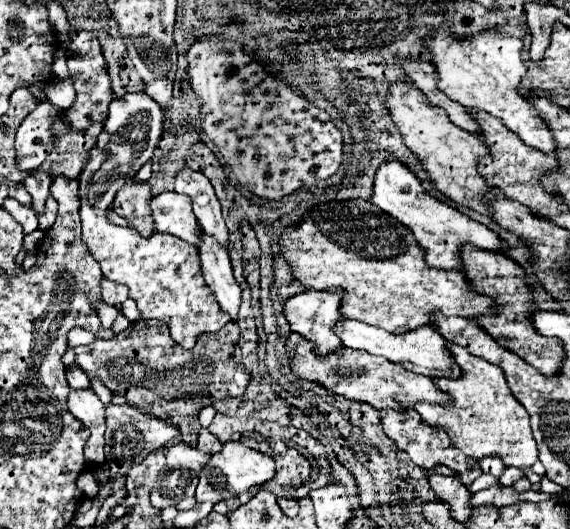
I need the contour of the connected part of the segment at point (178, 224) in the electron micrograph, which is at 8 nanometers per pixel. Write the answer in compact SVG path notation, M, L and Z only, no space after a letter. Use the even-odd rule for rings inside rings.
M168 191L168 193L156 195L150 207L152 207L156 231L176 235L196 247L200 245L202 227L198 225L198 219L194 217L190 197L180 195L176 191Z

